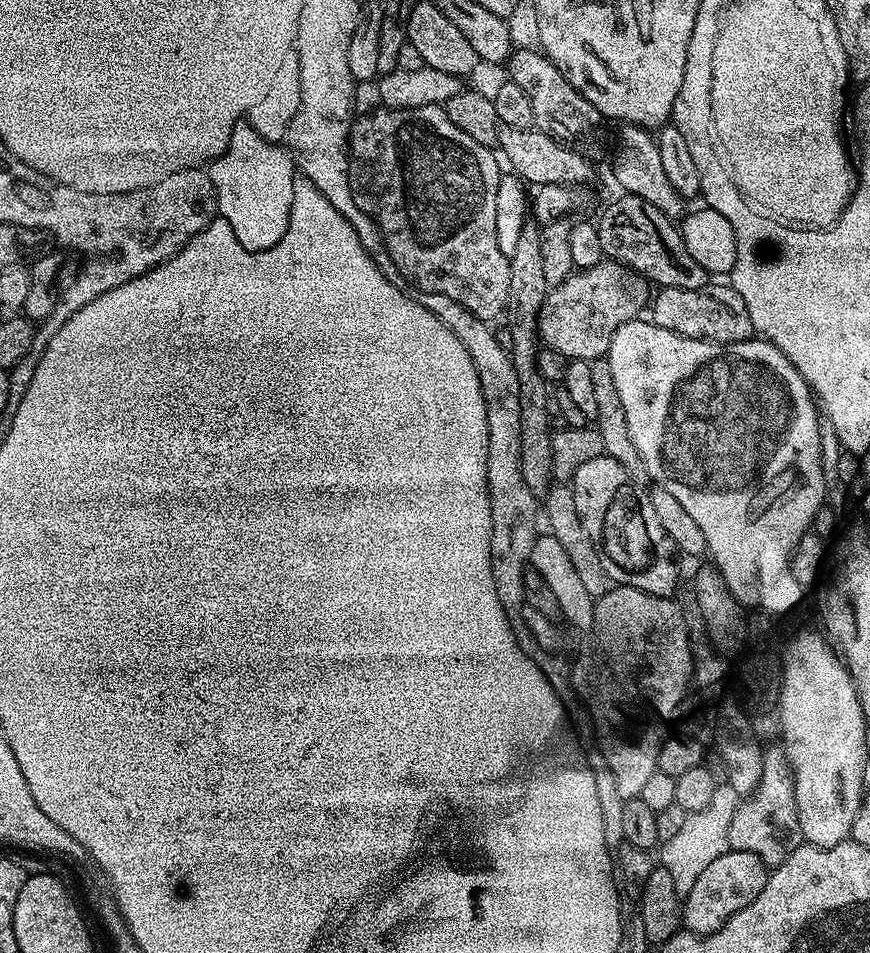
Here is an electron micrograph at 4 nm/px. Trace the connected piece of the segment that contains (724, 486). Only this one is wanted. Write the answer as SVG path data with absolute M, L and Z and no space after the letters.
M644 318L627 320L622 326L618 326L618 330L612 333L612 341L608 347L607 362L610 366L610 374L614 378L614 390L618 390L618 398L622 402L622 410L626 410L626 426L630 426L630 438L634 438L634 446L638 446L638 454L642 454L642 462L646 462L646 470L648 471L648 479L655 487L667 490L673 498L682 506L682 510L686 510L694 517L694 523L702 529L702 535L705 536L708 543L707 555L712 556L711 563L714 565L717 572L726 582L726 586L734 594L734 598L740 601L741 604L752 610L759 610L764 614L773 614L772 612L788 612L791 608L796 608L800 604L800 599L806 596L805 589L801 588L798 582L794 582L794 574L790 574L790 554L794 550L794 546L798 546L798 538L802 538L805 532L809 531L812 526L812 520L818 514L820 508L826 504L826 481L824 479L824 467L822 466L822 450L820 449L820 425L822 423L821 413L818 411L817 401L812 395L812 389L808 383L802 378L802 374L798 374L798 370L786 358L786 354L782 354L782 350L778 350L774 345L763 338L753 338L743 340L737 344L713 344L707 350L708 356L716 365L713 366L712 372L704 372L704 348L706 349L705 341L695 340L694 338L686 338L674 334L670 330L666 330L662 326L649 322Z

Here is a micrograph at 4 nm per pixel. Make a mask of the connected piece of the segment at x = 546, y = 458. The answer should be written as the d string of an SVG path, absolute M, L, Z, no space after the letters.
M529 222L522 226L522 234L514 254L508 257L510 266L510 294L507 311L512 312L512 344L510 355L512 365L518 374L518 410L520 411L520 465L522 478L530 486L533 496L543 498L554 487L552 467L554 466L554 446L552 433L554 417L548 412L550 403L550 384L542 378L538 370L536 354L538 351L538 317L540 308L547 298L550 285L542 274L541 225Z

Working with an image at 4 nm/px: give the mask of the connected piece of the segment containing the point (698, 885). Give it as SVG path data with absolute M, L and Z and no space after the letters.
M726 851L698 878L691 880L692 885L682 900L682 924L687 931L695 932L697 936L708 936L711 932L716 932L727 920L732 917L742 906L754 902L758 894L766 886L770 875L769 865L758 858L758 854L749 852Z

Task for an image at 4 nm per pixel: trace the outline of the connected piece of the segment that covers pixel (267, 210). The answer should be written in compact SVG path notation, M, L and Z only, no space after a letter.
M246 122L234 126L230 146L226 146L219 158L211 161L206 176L214 193L215 211L220 211L217 212L219 219L230 222L234 238L238 238L247 252L272 248L282 234L286 234L297 174L291 151L277 141L262 138L262 134Z

